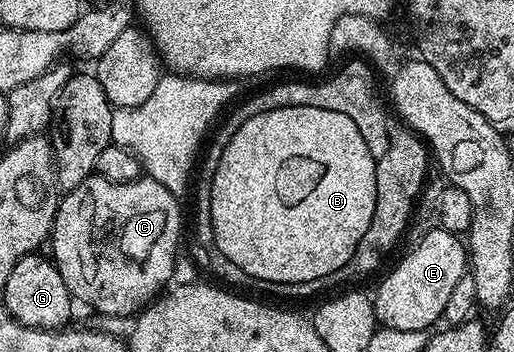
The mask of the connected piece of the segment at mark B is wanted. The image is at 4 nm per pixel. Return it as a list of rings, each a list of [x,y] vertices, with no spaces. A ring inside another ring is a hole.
[[[282,107],[249,117],[249,121],[245,121],[245,125],[241,125],[241,129],[233,137],[229,137],[229,145],[225,145],[221,153],[221,161],[217,161],[217,173],[213,173],[211,224],[215,234],[215,248],[225,257],[229,257],[229,261],[233,261],[237,269],[244,271],[248,280],[260,279],[264,285],[273,283],[290,285],[314,281],[333,273],[334,270],[341,269],[353,257],[358,242],[365,236],[366,229],[373,221],[377,198],[376,160],[369,145],[365,145],[365,137],[361,137],[361,129],[357,129],[357,125],[353,125],[353,117],[345,117],[345,113],[316,107]]]

